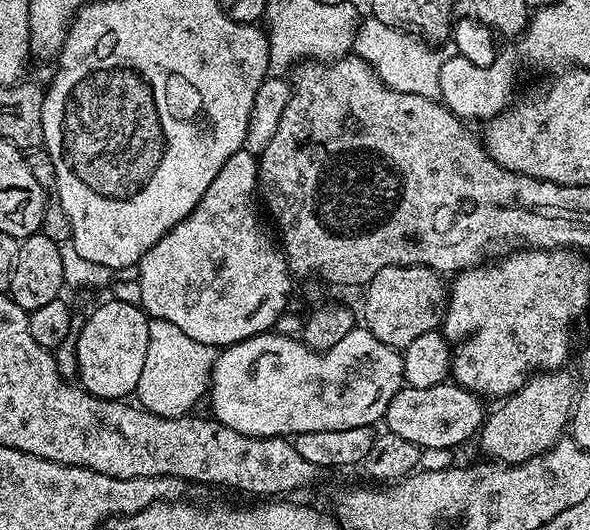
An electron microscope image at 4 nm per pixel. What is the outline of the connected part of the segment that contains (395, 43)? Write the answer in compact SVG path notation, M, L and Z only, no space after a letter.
M365 16L358 28L352 44L352 53L361 57L376 72L386 87L403 93L413 93L433 99L440 95L440 72L445 58L440 57L439 48L425 43L409 34L401 33L394 27L386 27L382 19Z

